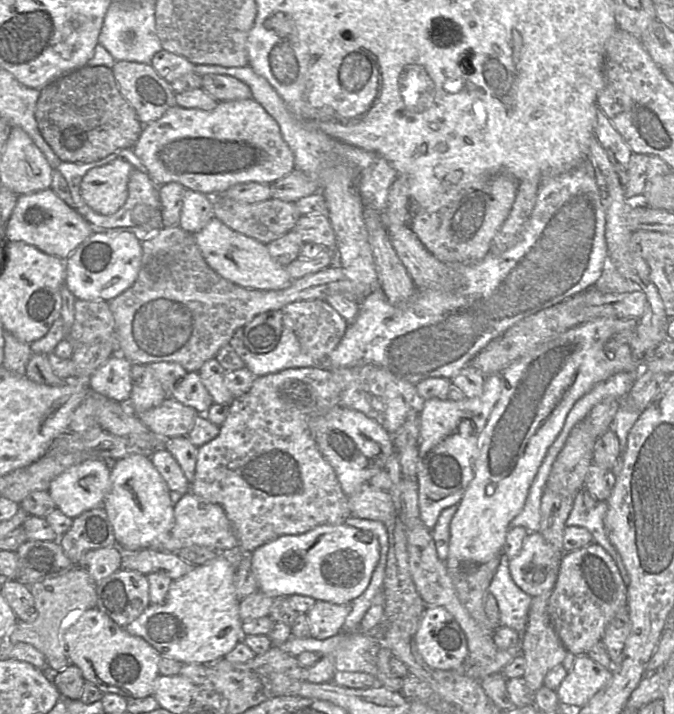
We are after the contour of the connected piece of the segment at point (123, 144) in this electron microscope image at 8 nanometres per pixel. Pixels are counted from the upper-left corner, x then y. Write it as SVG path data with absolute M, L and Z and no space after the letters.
M84 66L40 89L35 118L44 140L61 161L88 164L120 149L133 149L143 130L133 107L119 91L113 70Z

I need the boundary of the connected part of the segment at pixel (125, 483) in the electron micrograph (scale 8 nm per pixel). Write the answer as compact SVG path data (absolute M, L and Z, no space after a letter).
M133 454L117 460L111 467L110 488L103 507L122 551L150 548L157 537L169 533L174 525L174 506L169 487L151 457Z

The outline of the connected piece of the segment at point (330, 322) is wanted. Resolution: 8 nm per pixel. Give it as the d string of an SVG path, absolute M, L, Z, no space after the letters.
M325 300L296 301L287 304L280 311L283 326L294 332L302 351L316 361L317 365L322 364L337 347L348 326L345 319Z

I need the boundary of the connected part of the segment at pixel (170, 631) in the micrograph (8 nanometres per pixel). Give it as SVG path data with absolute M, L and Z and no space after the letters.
M222 554L218 555L201 565L194 566L193 569L181 578L172 580L165 600L160 604L150 604L148 607L131 623L127 624L125 630L135 636L140 636L152 645L162 656L170 657L182 664L212 664L224 658L242 640L242 620L239 616L240 600L235 590L235 572L233 564Z

